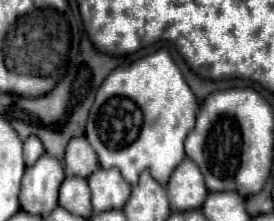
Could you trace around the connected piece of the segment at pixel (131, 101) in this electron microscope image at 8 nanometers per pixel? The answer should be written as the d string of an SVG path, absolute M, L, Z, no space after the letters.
M157 50L129 66L115 68L103 80L89 112L85 136L105 170L117 168L135 186L139 174L149 168L151 176L165 186L171 172L185 158L183 142L195 126L197 108L199 102L171 54Z

